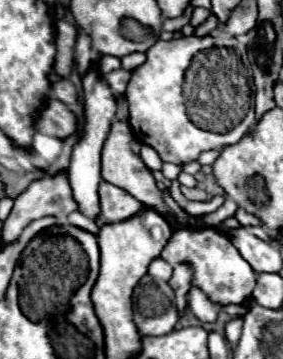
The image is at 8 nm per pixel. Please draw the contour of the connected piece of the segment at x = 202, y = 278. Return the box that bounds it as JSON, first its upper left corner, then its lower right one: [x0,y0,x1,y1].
[163,228,255,304]

